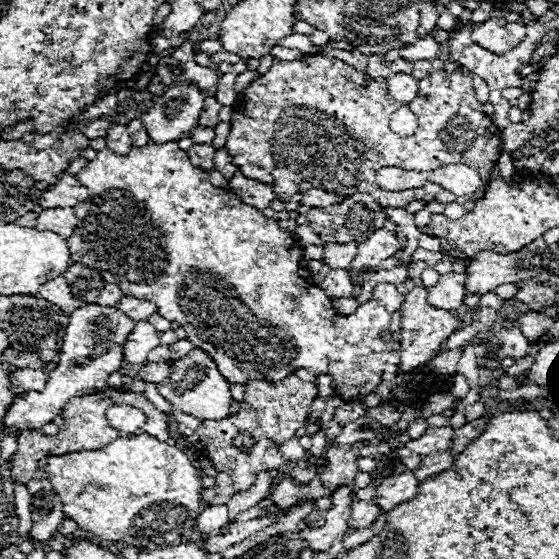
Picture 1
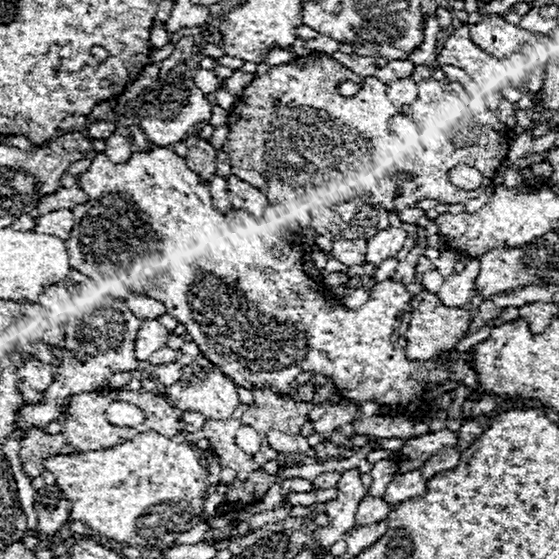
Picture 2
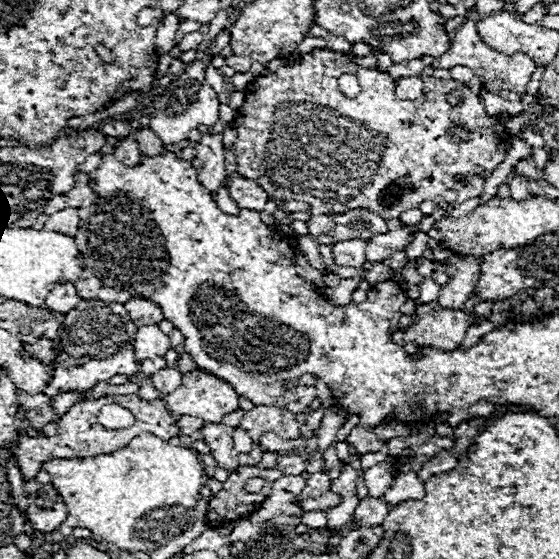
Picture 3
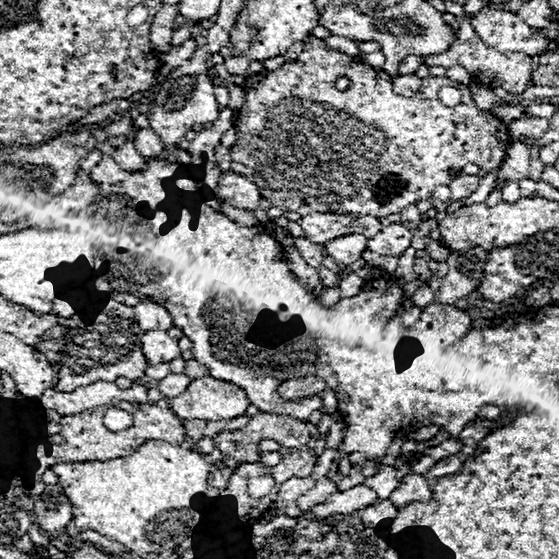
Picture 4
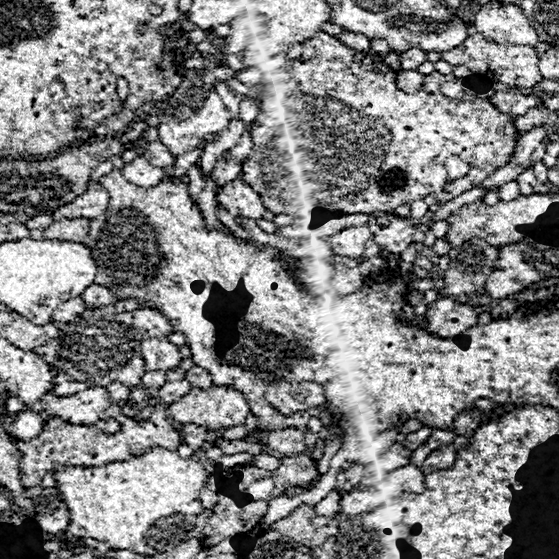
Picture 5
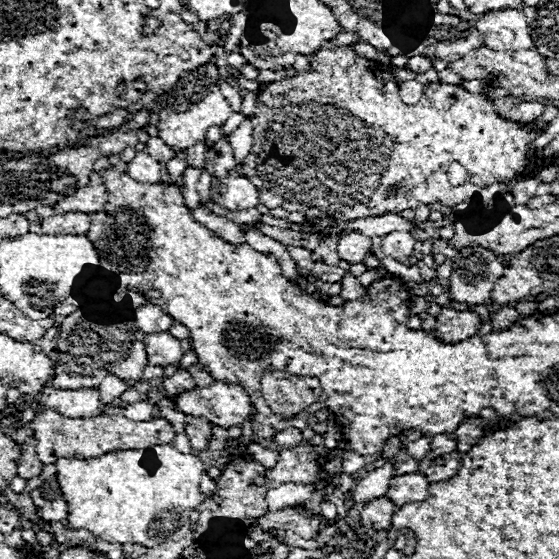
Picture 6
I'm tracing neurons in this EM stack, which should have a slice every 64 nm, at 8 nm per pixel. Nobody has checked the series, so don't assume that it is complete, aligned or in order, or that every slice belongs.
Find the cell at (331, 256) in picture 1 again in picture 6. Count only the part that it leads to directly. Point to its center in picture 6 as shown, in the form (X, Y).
(353, 248)

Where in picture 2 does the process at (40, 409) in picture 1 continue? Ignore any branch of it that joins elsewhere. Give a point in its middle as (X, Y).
(100, 340)

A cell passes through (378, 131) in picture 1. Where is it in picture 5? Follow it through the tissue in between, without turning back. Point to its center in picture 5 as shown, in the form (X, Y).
(332, 132)

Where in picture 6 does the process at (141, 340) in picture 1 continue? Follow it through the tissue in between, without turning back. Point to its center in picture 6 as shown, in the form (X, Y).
(163, 350)

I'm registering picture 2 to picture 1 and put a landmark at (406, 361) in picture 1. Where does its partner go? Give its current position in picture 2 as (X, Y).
(411, 359)

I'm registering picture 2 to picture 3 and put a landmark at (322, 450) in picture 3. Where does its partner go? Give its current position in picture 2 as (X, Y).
(327, 448)

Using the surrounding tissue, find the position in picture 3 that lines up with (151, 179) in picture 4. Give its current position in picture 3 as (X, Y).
(156, 181)

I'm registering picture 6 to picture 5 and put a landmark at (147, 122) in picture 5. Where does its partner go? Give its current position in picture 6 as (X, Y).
(145, 114)

